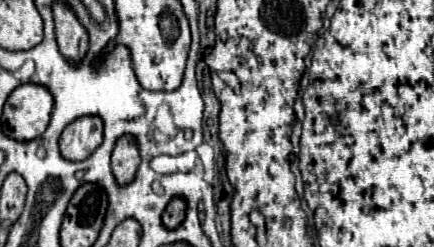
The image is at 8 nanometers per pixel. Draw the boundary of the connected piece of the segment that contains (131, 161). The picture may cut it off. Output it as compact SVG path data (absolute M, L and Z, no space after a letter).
M123 136L117 140L117 146L113 150L111 156L111 168L113 168L113 176L117 180L119 186L125 186L129 182L133 182L137 168L139 168L139 148L133 136Z

